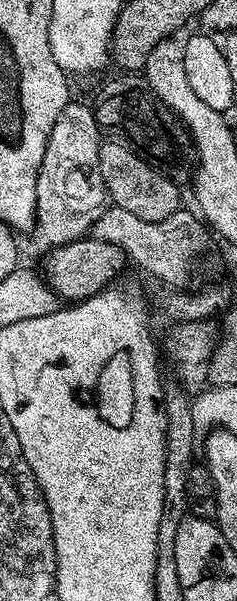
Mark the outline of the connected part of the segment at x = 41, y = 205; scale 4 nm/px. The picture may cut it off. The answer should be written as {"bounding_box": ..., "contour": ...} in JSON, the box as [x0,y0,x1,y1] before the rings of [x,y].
{"bounding_box":[36,100,108,247],"contour":[[[78,100],[71,101],[70,105],[64,108],[60,120],[56,120],[48,136],[44,160],[40,164],[36,180],[36,230],[37,233],[42,233],[47,247],[64,246],[77,241],[78,238],[87,237],[100,220],[100,216],[108,209],[104,176],[100,176],[100,148],[103,141],[93,109],[89,105],[81,106]]]}

